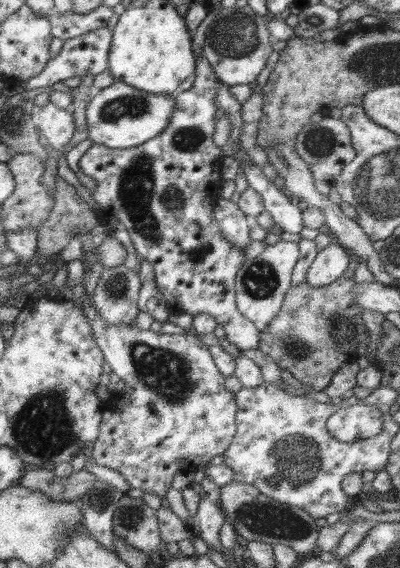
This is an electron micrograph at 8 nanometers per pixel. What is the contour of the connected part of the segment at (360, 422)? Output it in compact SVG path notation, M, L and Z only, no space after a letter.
M352 405L338 408L329 417L326 430L340 442L371 439L382 432L382 412L374 406Z

